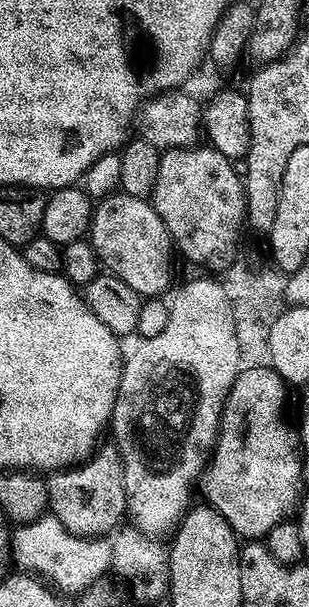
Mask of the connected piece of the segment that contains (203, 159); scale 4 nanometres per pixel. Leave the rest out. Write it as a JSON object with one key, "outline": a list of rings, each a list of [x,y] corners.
{"outline":[[[196,145],[187,148],[171,148],[161,153],[159,175],[155,183],[151,202],[159,213],[167,233],[171,233],[174,248],[181,251],[186,260],[205,265],[211,273],[224,273],[239,258],[241,230],[246,230],[245,189],[246,184],[235,168],[234,160],[219,153],[213,146]]]}

